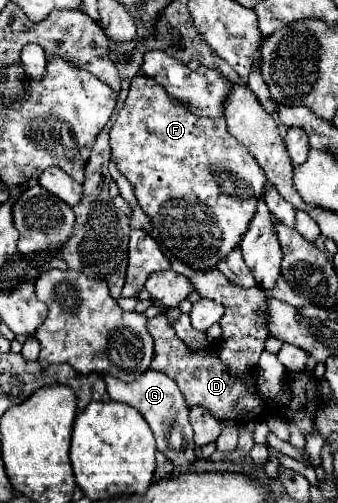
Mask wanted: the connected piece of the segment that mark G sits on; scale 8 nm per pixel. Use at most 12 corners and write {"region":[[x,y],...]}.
{"region":[[146,370],[132,382],[104,374],[178,470],[196,460],[190,410],[176,382]]}

